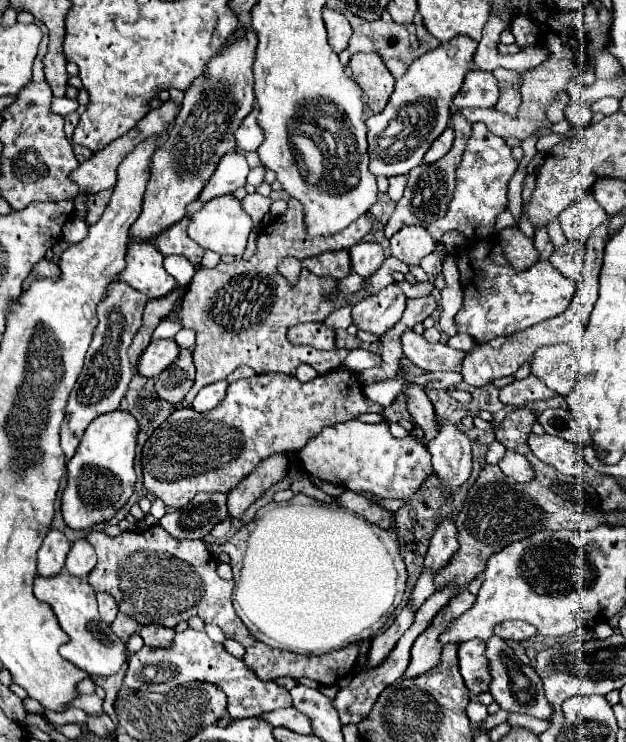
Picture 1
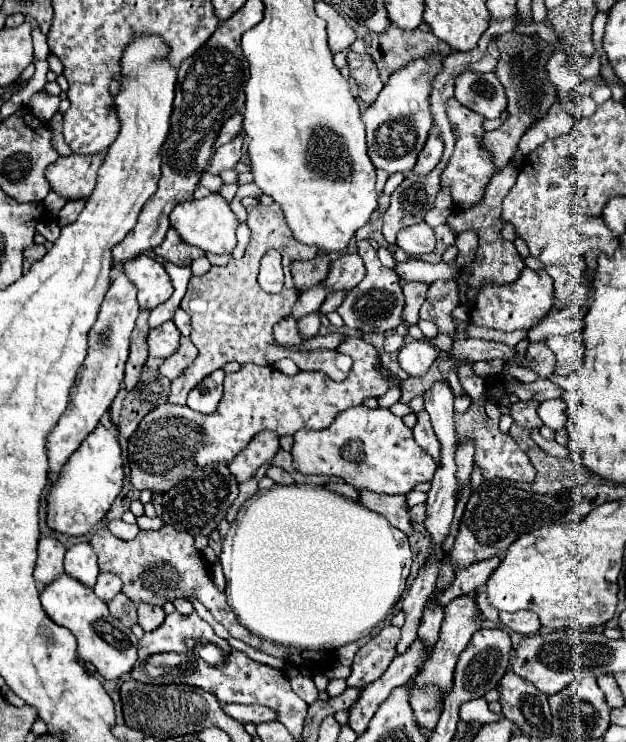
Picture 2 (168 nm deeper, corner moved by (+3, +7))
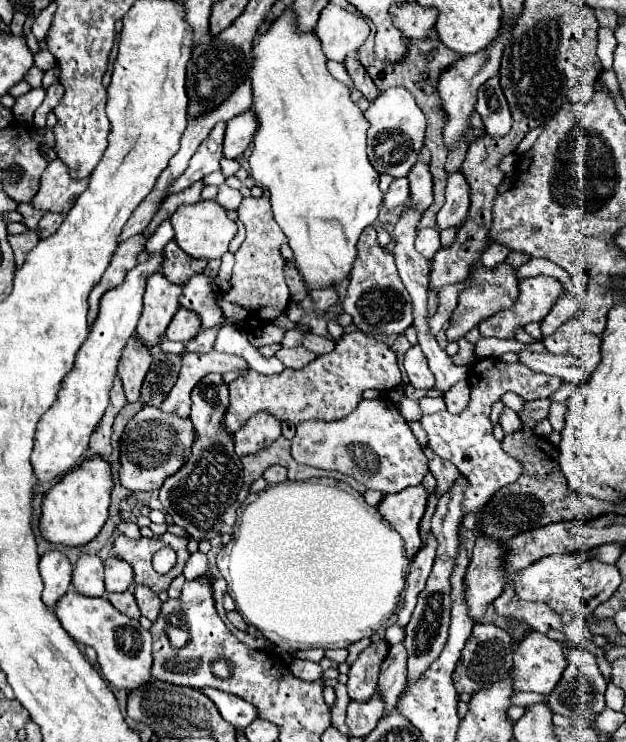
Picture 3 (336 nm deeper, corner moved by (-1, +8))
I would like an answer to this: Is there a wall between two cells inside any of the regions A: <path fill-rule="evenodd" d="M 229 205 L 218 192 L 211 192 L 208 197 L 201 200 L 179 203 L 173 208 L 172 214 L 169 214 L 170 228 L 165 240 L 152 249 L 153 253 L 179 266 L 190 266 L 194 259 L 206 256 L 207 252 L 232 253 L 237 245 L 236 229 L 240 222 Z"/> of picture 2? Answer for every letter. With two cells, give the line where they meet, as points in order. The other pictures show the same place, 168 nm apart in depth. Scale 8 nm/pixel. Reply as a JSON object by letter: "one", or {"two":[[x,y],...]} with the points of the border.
{"A":{"two":[[170,226],[190,245],[198,246],[205,253]]}}

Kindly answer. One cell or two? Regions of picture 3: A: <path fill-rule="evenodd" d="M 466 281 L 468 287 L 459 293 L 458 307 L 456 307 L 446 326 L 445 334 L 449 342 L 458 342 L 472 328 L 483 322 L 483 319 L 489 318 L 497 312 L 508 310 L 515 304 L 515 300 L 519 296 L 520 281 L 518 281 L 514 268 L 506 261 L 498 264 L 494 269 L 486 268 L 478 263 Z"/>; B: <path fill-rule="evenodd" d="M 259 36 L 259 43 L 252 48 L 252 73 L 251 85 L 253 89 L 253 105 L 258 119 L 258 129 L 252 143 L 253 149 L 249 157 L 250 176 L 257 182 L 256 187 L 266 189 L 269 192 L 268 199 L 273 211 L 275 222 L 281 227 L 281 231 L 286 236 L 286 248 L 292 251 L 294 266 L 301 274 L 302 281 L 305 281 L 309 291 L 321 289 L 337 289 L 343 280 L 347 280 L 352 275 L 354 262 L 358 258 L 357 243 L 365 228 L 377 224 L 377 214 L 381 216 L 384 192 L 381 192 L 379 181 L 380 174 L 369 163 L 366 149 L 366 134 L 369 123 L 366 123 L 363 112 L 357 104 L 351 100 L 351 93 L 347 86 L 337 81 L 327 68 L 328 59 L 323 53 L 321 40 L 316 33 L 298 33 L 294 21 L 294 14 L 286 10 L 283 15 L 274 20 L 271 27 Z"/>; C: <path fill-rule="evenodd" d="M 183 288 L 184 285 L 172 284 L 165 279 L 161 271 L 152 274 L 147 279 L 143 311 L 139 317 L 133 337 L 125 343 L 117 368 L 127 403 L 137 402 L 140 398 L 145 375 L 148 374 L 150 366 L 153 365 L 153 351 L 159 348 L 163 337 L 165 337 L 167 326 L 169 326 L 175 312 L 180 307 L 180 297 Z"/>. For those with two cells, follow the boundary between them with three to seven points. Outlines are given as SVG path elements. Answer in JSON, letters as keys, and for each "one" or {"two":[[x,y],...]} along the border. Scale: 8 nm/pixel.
{"A":"one","B":"one","C":{"two":[[134,334],[143,346],[153,350]]}}

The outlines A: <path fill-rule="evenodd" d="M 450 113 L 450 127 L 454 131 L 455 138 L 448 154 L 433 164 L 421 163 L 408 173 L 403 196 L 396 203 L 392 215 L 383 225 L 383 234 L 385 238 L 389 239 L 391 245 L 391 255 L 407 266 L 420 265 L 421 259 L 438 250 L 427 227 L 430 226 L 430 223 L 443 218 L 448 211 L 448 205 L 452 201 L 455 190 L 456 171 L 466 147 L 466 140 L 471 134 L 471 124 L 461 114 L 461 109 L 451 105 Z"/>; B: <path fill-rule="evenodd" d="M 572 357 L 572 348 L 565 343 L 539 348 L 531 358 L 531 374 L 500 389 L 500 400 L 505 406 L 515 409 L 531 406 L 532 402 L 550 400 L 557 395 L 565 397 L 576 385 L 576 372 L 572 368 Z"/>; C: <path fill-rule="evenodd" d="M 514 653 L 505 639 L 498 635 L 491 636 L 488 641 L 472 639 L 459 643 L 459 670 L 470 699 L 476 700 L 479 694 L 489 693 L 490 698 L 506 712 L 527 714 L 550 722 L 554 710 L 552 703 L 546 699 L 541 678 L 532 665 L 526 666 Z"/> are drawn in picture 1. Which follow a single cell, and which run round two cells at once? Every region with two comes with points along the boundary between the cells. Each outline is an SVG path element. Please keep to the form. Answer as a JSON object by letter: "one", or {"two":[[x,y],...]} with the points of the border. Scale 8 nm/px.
{"A":{"two":[[426,227],[422,225],[406,225],[388,238]]},"B":{"two":[[531,374],[536,375],[557,394]]},"C":{"two":[[487,641],[486,656],[491,678],[489,692]]}}

